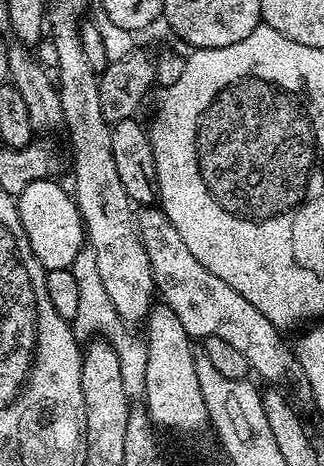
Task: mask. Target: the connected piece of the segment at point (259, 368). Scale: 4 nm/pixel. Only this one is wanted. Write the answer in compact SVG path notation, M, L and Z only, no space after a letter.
M144 208L135 215L136 226L140 229L140 239L148 253L150 268L154 276L156 294L162 302L174 310L179 323L186 328L192 340L203 340L210 336L218 336L218 340L226 340L226 344L234 344L237 352L246 356L249 371L257 379L265 378L268 384L280 384L280 381L293 369L297 369L298 363L293 349L284 343L281 331L246 296L234 292L226 280L218 280L214 272L206 272L190 248L178 236L178 228L170 224L170 220L159 208Z

